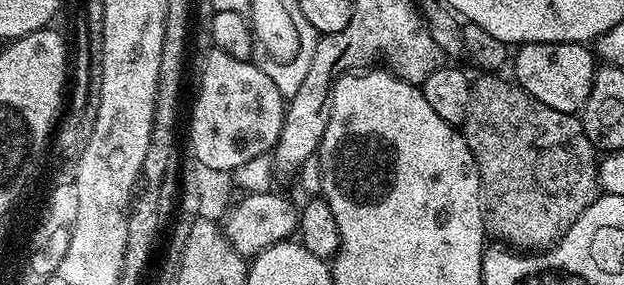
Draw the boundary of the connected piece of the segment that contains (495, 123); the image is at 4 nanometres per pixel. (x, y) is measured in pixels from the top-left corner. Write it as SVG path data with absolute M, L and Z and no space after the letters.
M482 74L471 83L472 97L469 99L468 113L464 122L460 125L460 131L465 138L467 145L471 147L474 160L477 163L478 177L481 180L482 192L482 220L485 222L487 233L491 237L495 236L495 241L509 246L514 250L545 250L553 248L561 240L564 233L584 214L584 210L589 204L594 203L599 195L598 187L598 164L596 163L596 149L588 142L588 134L584 134L584 126L577 115L553 110L536 98L532 98L521 87L513 81L508 81L498 77L498 74Z

